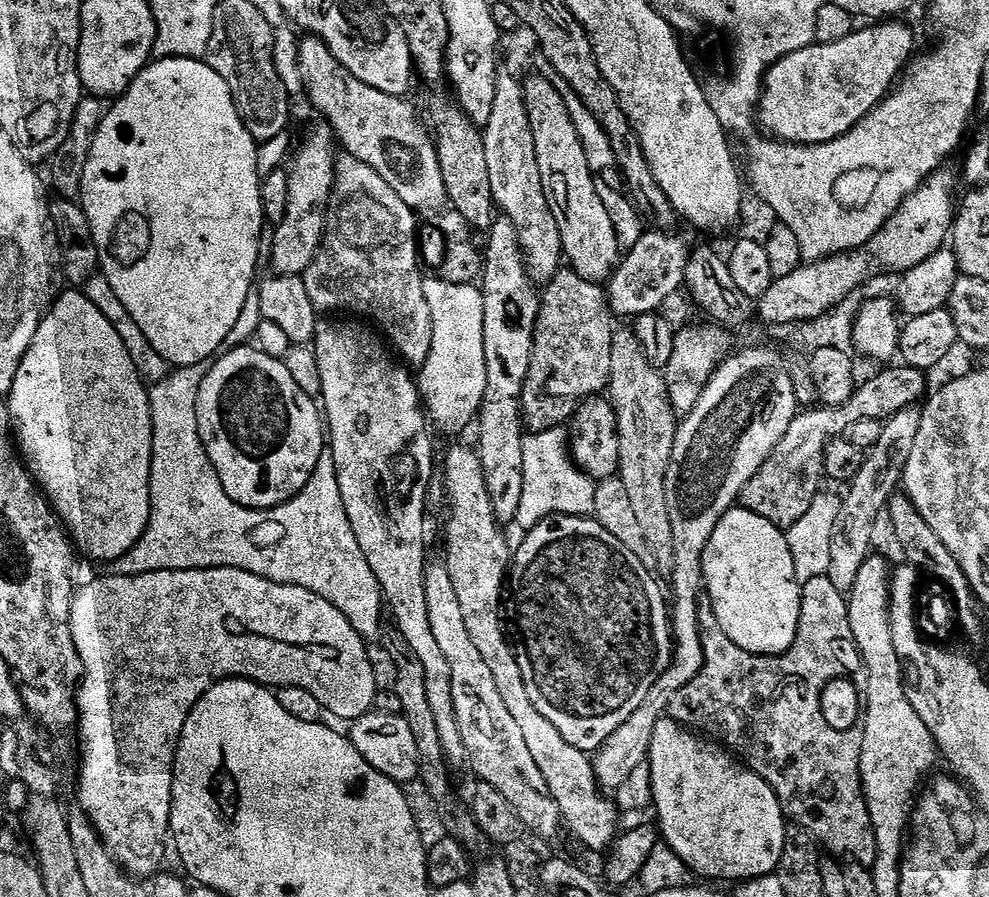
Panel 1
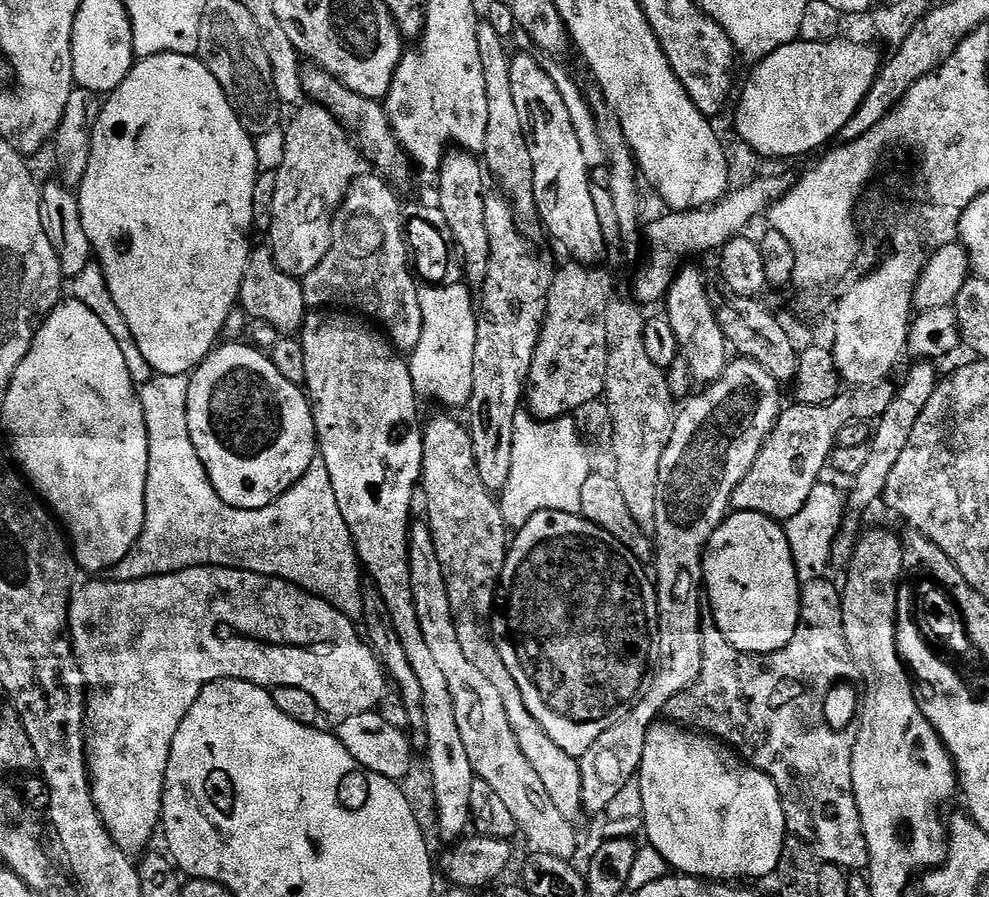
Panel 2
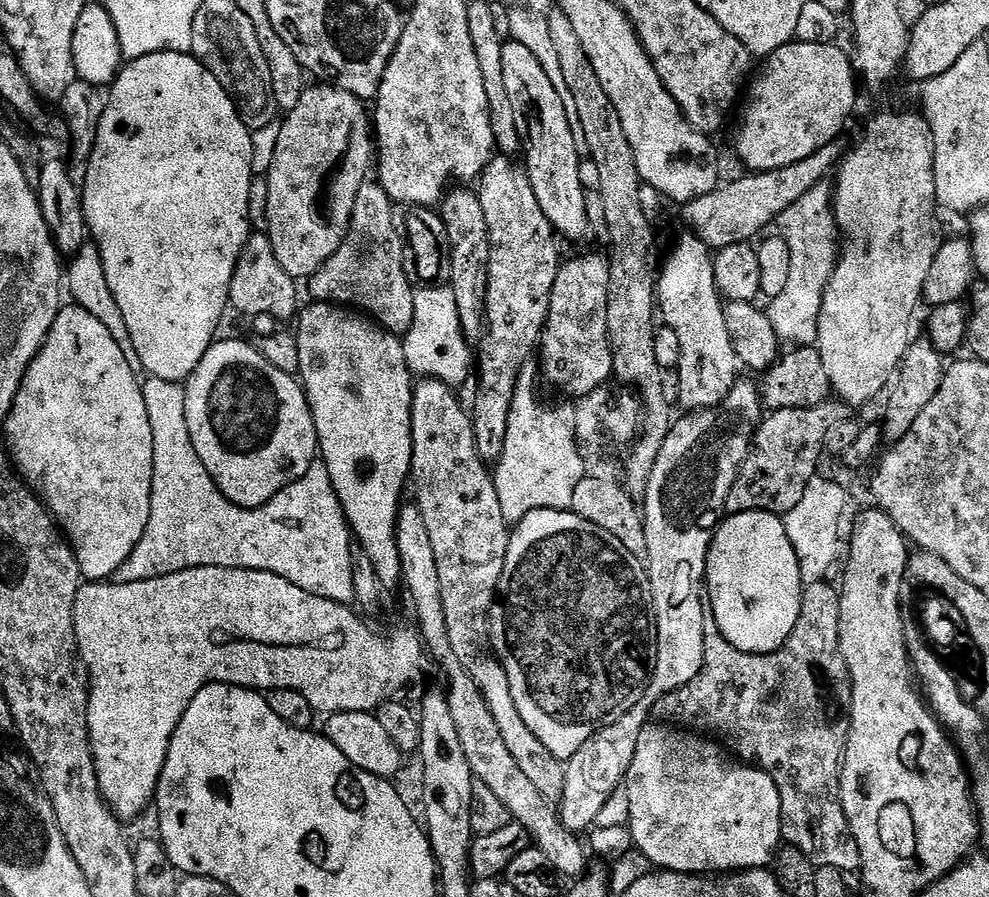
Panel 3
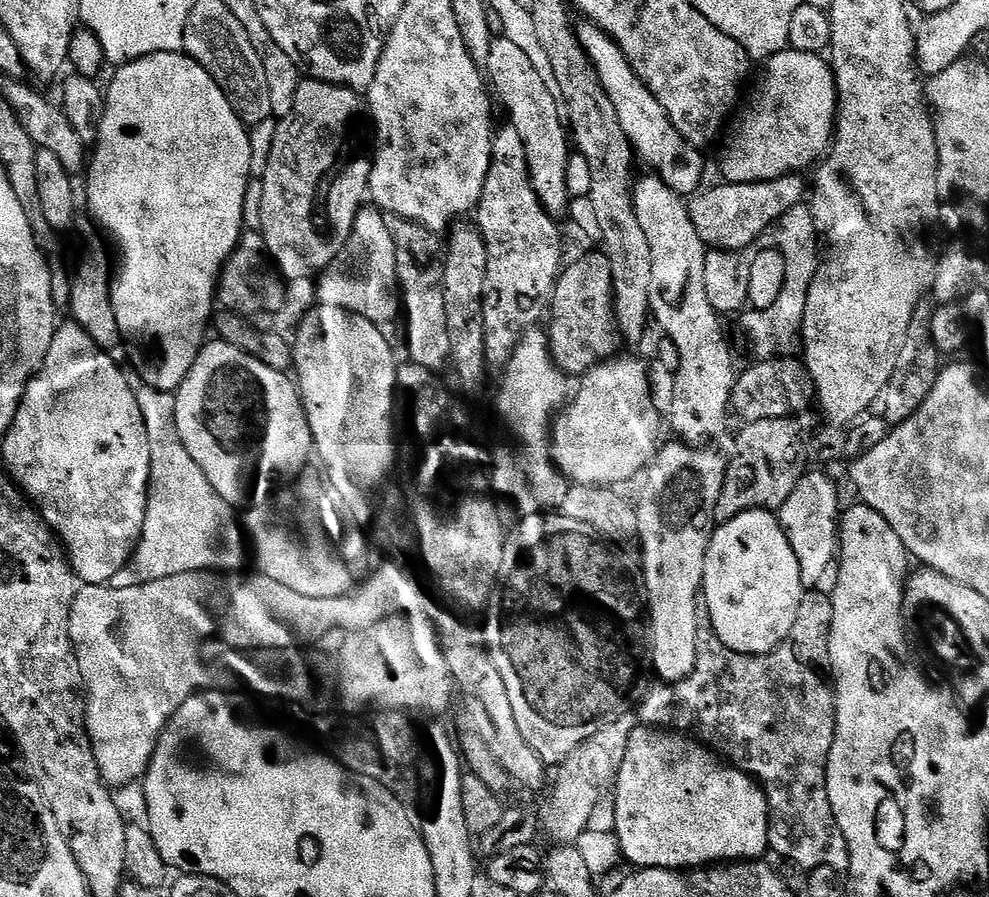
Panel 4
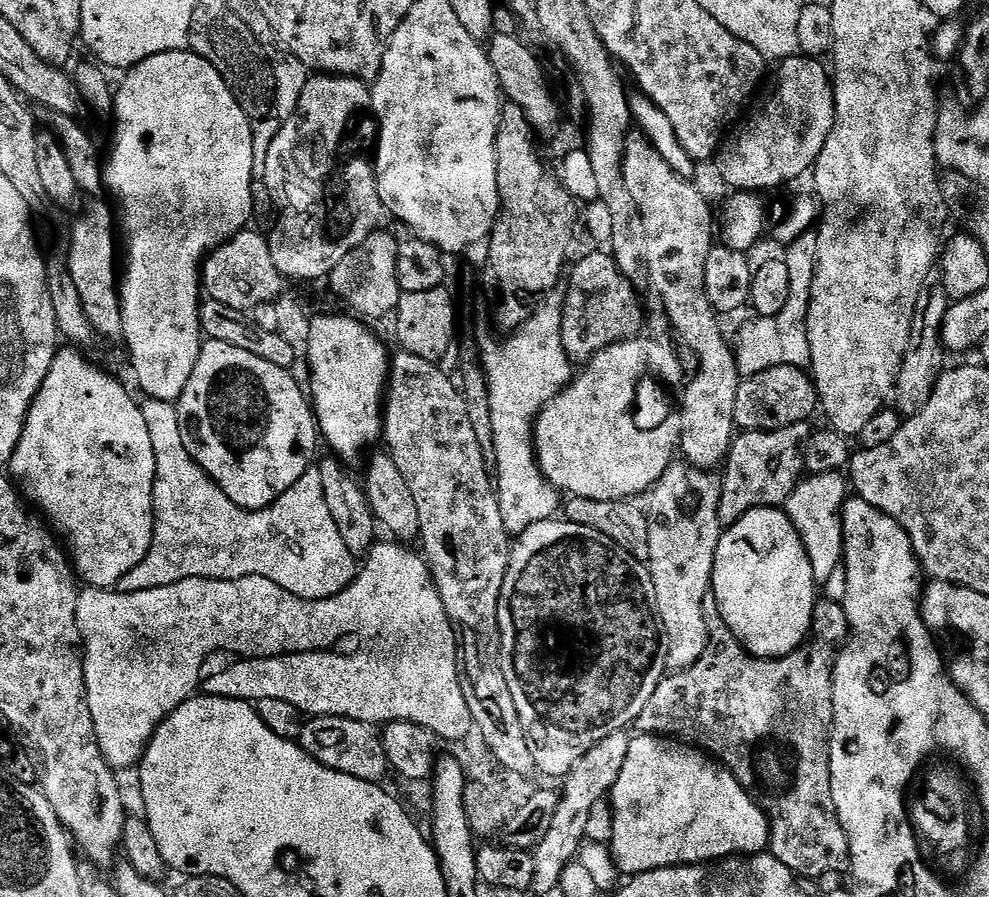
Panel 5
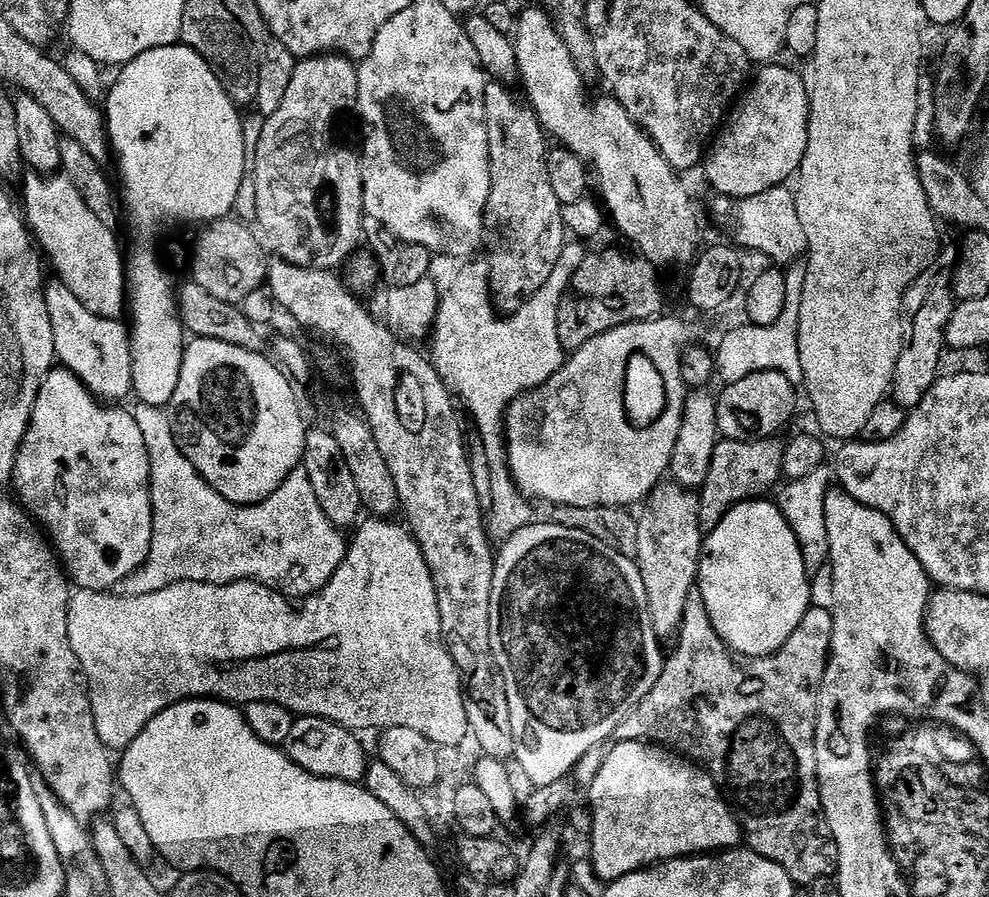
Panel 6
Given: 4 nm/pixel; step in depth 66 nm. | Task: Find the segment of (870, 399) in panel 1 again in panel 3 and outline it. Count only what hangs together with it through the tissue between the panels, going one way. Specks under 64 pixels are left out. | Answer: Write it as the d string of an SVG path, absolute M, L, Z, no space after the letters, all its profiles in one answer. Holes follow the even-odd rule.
M828 406L818 408L795 408L794 410L778 410L765 415L760 427L752 437L752 446L743 466L734 478L734 486L730 486L730 494L724 503L729 513L738 512L775 512L783 514L794 510L798 502L802 502L802 494L806 494L806 486L818 475L816 468L820 464L820 454L825 451L824 439L826 430L834 421L834 415Z

